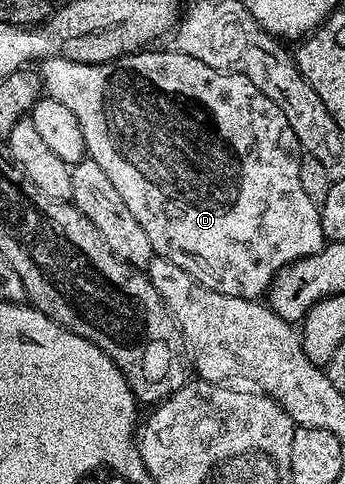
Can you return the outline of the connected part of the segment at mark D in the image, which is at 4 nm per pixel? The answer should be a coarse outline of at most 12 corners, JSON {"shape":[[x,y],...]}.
{"shape":[[174,49],[44,58],[158,257],[259,300],[321,246],[285,116]]}

